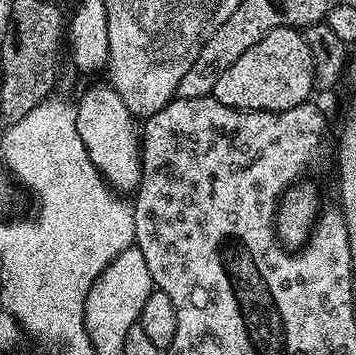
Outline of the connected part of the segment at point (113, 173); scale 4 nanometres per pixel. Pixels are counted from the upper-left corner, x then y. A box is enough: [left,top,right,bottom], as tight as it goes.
[75,84,142,193]

